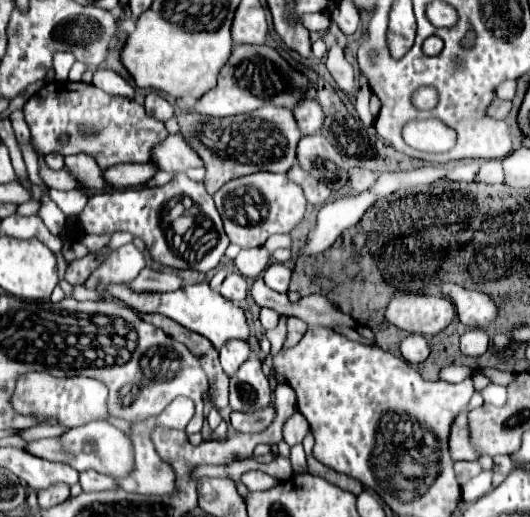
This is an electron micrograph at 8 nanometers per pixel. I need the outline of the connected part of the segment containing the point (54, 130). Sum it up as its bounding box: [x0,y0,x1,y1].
[24,83,168,169]

